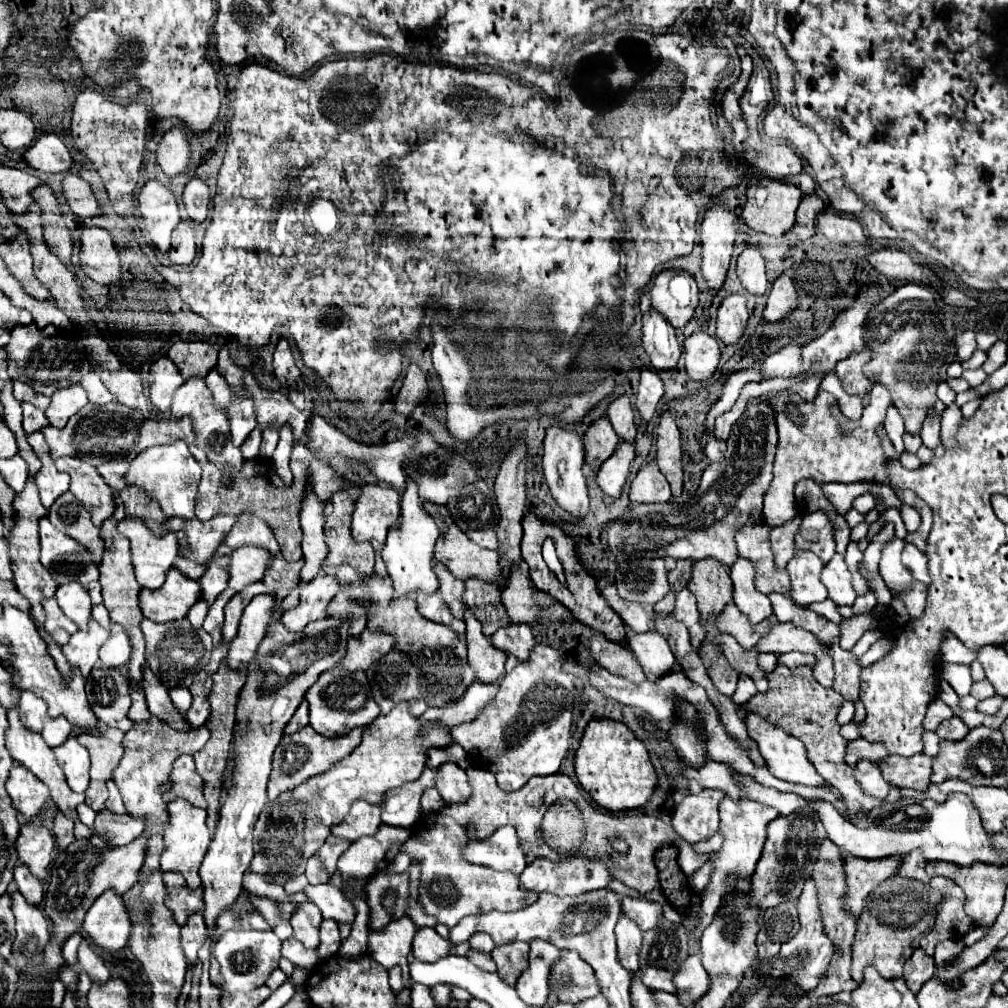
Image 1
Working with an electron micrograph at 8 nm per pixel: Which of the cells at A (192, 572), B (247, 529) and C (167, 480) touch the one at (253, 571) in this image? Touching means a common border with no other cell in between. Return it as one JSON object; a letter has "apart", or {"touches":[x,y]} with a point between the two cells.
{"A":"apart","B":{"touches":[252,546]},"C":"apart"}

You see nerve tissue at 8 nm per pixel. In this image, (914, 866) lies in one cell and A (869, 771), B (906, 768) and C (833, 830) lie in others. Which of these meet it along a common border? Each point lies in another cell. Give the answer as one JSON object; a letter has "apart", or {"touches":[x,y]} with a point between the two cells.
{"A":"apart","B":"apart","C":{"touches":[920,852]}}

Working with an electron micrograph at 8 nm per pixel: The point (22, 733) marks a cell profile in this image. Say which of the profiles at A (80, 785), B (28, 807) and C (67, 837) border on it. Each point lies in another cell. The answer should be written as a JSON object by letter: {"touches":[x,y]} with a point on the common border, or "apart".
{"A":{"touches":[64,774]},"B":{"touches":[37,777]},"C":{"touches":[65,814]}}

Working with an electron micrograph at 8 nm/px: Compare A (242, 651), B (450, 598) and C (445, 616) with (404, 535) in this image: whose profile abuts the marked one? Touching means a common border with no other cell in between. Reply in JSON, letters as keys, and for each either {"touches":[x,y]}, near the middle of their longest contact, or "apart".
{"A":"apart","B":{"touches":[436,576]},"C":{"touches":[425,591]}}

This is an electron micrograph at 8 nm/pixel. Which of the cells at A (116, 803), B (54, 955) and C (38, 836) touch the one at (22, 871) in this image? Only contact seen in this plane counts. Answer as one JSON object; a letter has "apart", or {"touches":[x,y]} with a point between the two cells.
{"A":"apart","B":{"touches":[44,892]},"C":{"touches":[31,872]}}

